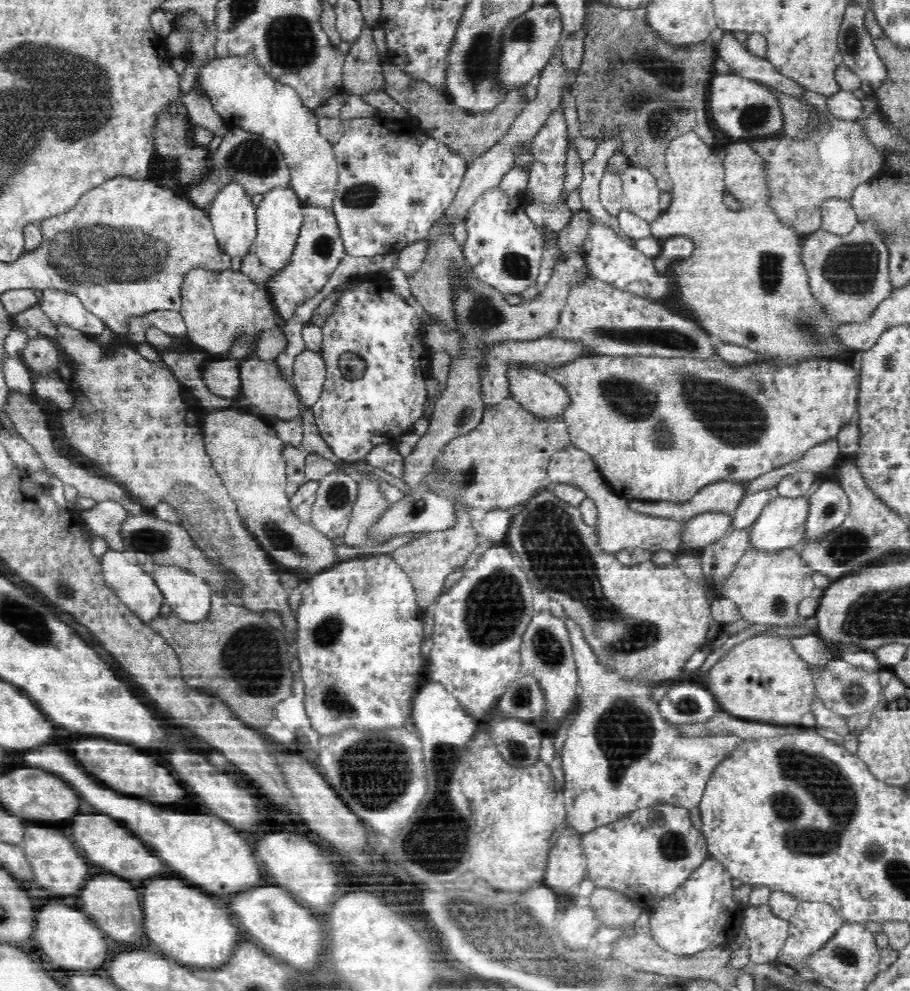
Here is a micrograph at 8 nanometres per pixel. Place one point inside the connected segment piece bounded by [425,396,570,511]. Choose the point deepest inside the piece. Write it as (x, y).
(503, 462)

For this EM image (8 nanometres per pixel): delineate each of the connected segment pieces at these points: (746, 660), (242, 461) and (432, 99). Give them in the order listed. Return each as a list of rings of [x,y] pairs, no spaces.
[[[762,634],[746,639],[734,646],[724,658],[718,661],[707,676],[707,679],[710,680],[710,692],[716,693],[723,710],[732,717],[744,721],[756,721],[784,727],[800,726],[800,720],[809,711],[810,703],[816,691],[810,673],[805,667],[805,661],[800,660],[793,653],[787,643],[787,638],[781,638],[780,636],[774,637]]]
[[[230,408],[208,414],[206,422],[201,428],[206,454],[210,457],[212,468],[217,472],[217,476],[220,476],[226,490],[230,492],[232,502],[238,506],[238,514],[240,514],[244,528],[260,545],[261,550],[272,559],[275,565],[303,571],[312,576],[338,562],[334,552],[334,544],[330,538],[317,533],[309,522],[300,520],[292,512],[290,497],[287,493],[289,486],[288,461],[284,458],[284,450],[288,446],[282,440],[278,440],[278,437],[270,440],[268,428],[262,424],[264,432],[260,432],[260,424],[262,422],[256,420],[254,416],[240,416],[240,412],[230,412]]]
[[[384,59],[381,63],[384,78],[383,89],[394,98],[407,114],[419,120],[421,129],[450,152],[457,154],[465,166],[465,170],[480,160],[484,152],[488,152],[510,128],[514,117],[523,109],[524,98],[522,89],[508,94],[504,102],[499,102],[492,110],[486,112],[466,112],[457,104],[453,103],[444,92],[438,91],[434,85],[426,80],[406,73],[404,68],[391,64]]]

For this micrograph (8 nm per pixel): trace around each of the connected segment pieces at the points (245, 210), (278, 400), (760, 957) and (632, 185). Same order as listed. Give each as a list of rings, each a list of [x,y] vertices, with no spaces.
[[[230,181],[226,186],[223,186],[206,209],[209,220],[214,225],[220,248],[224,249],[231,257],[241,256],[243,258],[249,249],[253,248],[258,230],[256,210],[246,187],[236,181]]]
[[[250,356],[238,367],[241,382],[240,396],[248,398],[254,414],[282,420],[284,423],[291,422],[300,415],[300,397],[296,393],[294,383],[282,373],[278,364],[264,362],[258,356]]]
[[[768,904],[749,905],[742,926],[750,945],[750,963],[775,963],[788,940],[789,922],[778,918]]]
[[[630,165],[622,175],[622,208],[648,223],[655,222],[664,212],[660,209],[661,190],[655,175],[647,168]]]

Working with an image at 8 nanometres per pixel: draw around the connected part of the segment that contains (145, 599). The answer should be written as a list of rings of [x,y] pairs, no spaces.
[[[114,549],[102,556],[102,562],[108,585],[130,610],[147,624],[161,616],[160,608],[166,604],[162,589],[142,565],[128,562],[125,553]]]

